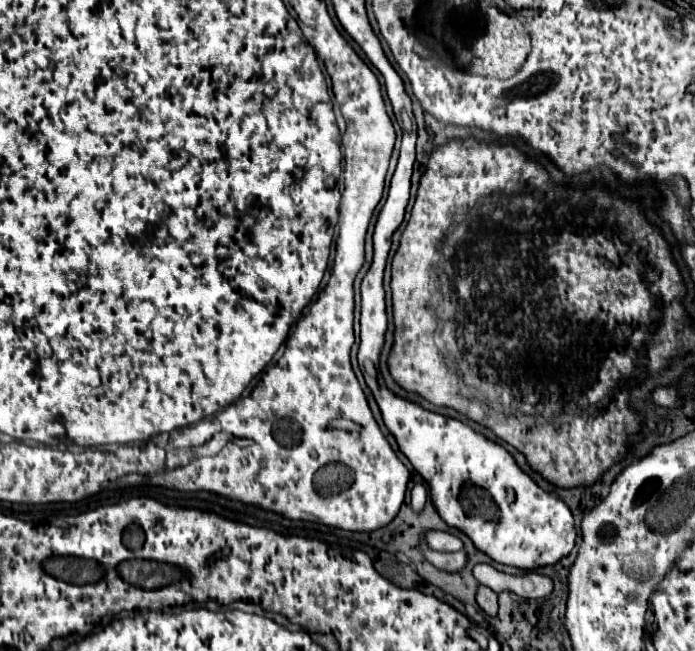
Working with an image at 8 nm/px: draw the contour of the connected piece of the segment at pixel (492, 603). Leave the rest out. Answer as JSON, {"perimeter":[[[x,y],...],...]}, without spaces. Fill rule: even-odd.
{"perimeter":[[[478,585],[476,601],[484,609],[484,613],[488,613],[488,615],[496,615],[498,613],[498,595],[492,589],[488,589],[484,585]]]}

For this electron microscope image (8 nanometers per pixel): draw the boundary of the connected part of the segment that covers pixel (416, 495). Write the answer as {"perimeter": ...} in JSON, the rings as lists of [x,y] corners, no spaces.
{"perimeter":[[[416,484],[411,491],[411,504],[416,512],[421,511],[429,497],[428,489],[422,484]]]}

